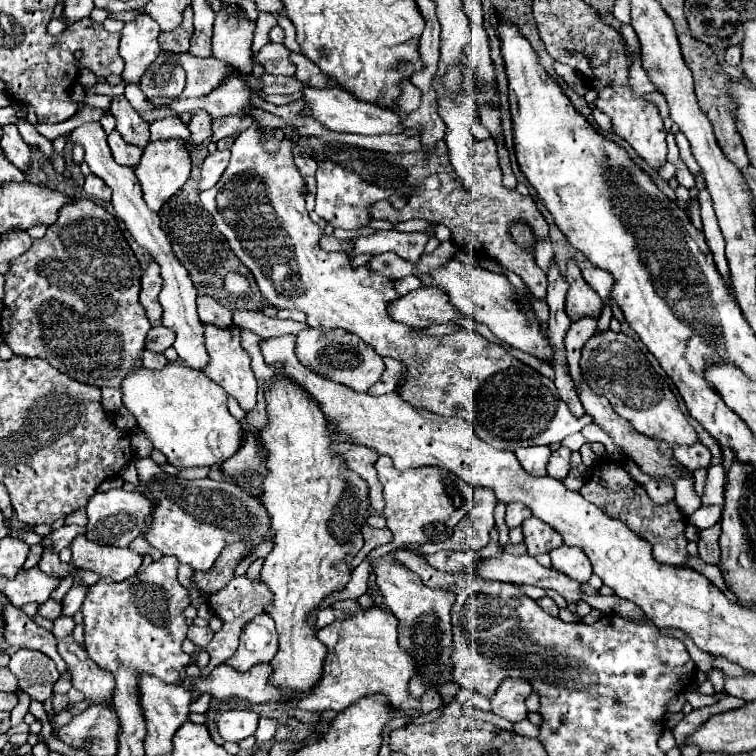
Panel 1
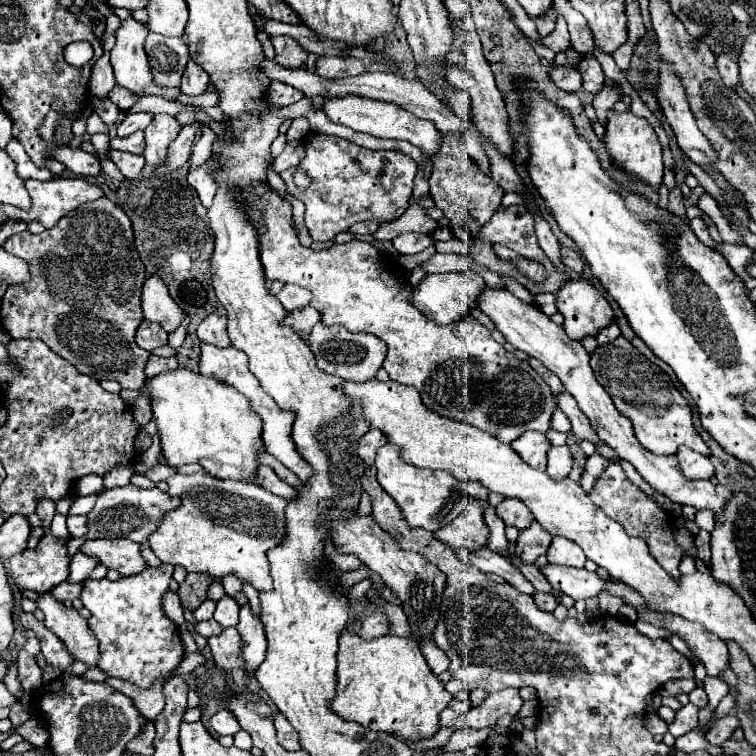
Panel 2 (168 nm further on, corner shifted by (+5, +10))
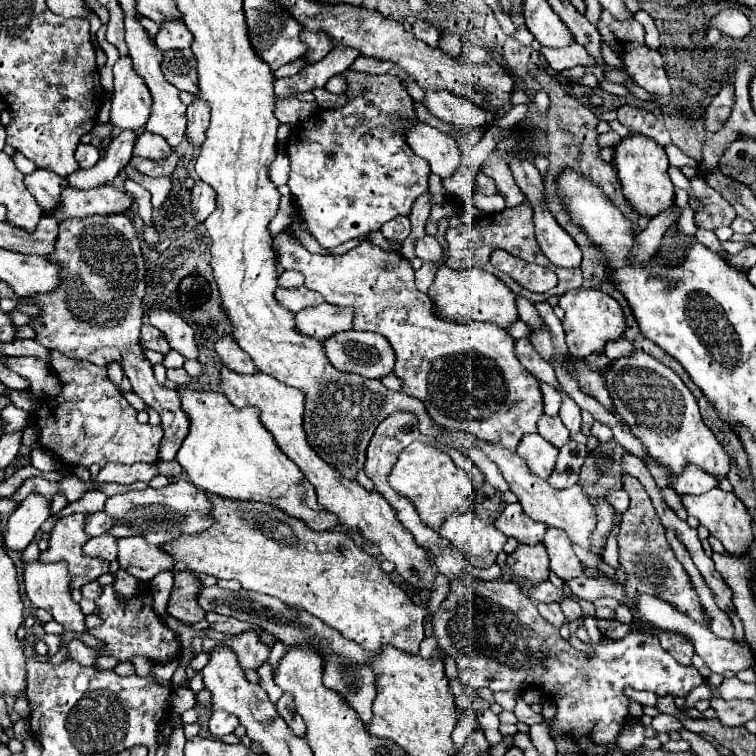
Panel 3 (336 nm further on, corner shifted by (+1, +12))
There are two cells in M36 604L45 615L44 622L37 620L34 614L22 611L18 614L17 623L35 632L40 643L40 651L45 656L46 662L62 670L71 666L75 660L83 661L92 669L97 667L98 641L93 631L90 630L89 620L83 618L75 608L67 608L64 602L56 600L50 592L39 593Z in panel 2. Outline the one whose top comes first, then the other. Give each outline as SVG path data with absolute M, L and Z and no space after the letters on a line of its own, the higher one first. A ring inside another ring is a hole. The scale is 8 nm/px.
M50 592L39 593L36 604L45 615L44 626L67 645L75 660L83 661L92 669L97 667L98 641L90 630L89 620L83 618L75 608L67 608Z
M22 611L18 614L17 620L17 623L22 624L24 628L35 632L40 643L40 651L48 664L65 670L75 662L75 658L67 649L67 645L57 635L48 630L43 621L37 620L34 614Z

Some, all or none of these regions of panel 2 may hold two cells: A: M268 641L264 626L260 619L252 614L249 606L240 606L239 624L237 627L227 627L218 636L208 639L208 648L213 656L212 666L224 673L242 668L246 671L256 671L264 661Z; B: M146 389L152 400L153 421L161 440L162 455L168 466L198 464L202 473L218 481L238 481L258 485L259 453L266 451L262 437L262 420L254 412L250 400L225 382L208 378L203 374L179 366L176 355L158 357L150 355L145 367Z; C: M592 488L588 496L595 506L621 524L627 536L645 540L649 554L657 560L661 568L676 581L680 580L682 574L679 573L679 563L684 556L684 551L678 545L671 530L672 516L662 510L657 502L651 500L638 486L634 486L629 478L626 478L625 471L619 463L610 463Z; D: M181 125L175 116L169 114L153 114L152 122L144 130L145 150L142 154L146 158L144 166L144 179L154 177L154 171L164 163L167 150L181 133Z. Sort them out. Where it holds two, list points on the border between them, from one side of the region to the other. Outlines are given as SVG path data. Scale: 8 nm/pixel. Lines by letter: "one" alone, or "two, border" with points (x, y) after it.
A: two, border (236, 627), (243, 643), (241, 656), (244, 661), (244, 668)
B: two, border (178, 366), (166, 372), (158, 373), (147, 380)
C: one
D: one

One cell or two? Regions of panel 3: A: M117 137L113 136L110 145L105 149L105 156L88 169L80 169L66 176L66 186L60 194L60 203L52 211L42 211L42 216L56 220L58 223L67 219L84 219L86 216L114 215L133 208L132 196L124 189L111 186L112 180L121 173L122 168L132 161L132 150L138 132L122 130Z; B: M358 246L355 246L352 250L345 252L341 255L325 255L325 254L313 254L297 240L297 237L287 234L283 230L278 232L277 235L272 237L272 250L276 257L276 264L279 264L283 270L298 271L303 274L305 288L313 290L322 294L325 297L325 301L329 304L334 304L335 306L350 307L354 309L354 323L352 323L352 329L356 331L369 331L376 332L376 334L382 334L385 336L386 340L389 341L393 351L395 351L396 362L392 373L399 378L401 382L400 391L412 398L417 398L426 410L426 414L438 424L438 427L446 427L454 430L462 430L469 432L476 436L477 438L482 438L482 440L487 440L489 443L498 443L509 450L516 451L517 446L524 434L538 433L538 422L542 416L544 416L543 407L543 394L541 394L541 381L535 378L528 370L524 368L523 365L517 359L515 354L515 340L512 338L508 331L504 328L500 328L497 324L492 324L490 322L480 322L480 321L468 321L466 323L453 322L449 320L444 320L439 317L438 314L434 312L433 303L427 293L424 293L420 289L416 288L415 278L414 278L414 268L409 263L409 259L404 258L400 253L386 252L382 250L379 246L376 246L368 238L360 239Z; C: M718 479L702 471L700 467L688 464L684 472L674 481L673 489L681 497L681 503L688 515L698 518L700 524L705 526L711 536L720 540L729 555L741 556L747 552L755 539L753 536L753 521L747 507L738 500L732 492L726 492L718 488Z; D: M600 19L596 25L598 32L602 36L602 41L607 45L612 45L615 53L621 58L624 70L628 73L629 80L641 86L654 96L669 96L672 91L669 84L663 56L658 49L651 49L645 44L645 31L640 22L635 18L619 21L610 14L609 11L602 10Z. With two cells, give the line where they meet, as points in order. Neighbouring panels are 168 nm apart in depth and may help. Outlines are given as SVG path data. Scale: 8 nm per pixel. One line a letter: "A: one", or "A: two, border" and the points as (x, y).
A: two, border (109, 183), (103, 183), (100, 186), (84, 190), (66, 185)
B: one
C: two, border (716, 487), (712, 487), (699, 494), (680, 495)
D: one

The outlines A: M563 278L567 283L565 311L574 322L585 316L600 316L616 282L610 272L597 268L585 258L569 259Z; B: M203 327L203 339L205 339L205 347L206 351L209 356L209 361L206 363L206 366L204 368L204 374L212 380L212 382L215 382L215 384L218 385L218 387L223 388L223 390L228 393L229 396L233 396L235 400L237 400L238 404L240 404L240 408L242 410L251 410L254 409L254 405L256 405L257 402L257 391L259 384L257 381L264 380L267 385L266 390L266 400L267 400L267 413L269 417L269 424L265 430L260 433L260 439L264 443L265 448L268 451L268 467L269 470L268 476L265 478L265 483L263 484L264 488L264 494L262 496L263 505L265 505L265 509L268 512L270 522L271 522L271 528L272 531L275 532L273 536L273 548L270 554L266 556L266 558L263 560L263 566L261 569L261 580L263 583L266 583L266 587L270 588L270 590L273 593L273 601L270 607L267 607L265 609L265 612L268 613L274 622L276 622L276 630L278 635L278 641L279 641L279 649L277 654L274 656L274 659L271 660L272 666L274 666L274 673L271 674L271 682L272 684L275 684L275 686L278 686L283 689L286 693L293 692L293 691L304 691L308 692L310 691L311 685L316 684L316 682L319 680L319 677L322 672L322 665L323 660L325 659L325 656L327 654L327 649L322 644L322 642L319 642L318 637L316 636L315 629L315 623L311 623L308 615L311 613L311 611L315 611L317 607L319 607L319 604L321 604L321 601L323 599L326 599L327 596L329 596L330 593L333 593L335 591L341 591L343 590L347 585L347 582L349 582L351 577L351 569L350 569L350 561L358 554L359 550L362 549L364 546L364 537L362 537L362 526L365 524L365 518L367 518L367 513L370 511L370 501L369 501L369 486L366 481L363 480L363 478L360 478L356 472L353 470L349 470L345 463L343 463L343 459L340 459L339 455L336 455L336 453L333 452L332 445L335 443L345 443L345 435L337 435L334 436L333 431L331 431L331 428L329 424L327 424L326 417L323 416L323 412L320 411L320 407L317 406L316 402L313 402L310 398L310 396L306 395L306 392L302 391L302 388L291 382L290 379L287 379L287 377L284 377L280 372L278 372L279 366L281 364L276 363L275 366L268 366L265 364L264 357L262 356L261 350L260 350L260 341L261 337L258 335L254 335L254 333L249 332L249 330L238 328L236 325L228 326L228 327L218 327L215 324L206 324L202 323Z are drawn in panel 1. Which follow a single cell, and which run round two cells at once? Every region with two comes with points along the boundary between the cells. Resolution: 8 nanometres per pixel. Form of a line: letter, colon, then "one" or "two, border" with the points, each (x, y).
A: two, border (579, 260), (578, 266), (583, 279), (604, 301)
B: two, border (241, 329), (240, 342), (249, 355), (250, 365), (257, 380)

